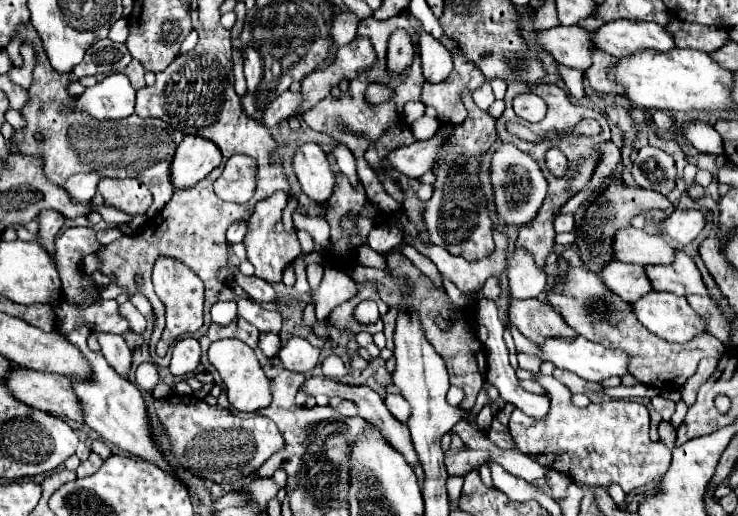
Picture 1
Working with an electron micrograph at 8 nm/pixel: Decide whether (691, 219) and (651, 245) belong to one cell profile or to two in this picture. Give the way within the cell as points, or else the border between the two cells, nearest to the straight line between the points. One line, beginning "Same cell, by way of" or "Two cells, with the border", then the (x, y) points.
Two cells, with the border (643, 229), (645, 232), (647, 232), (647, 234), (658, 235), (661, 233), (662, 235), (667, 236), (669, 240), (672, 240), (678, 246)

